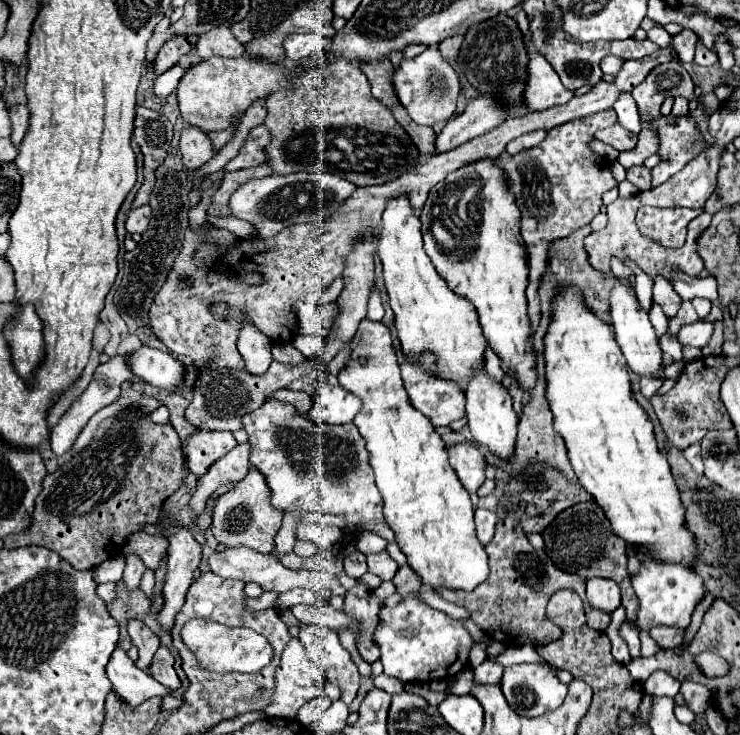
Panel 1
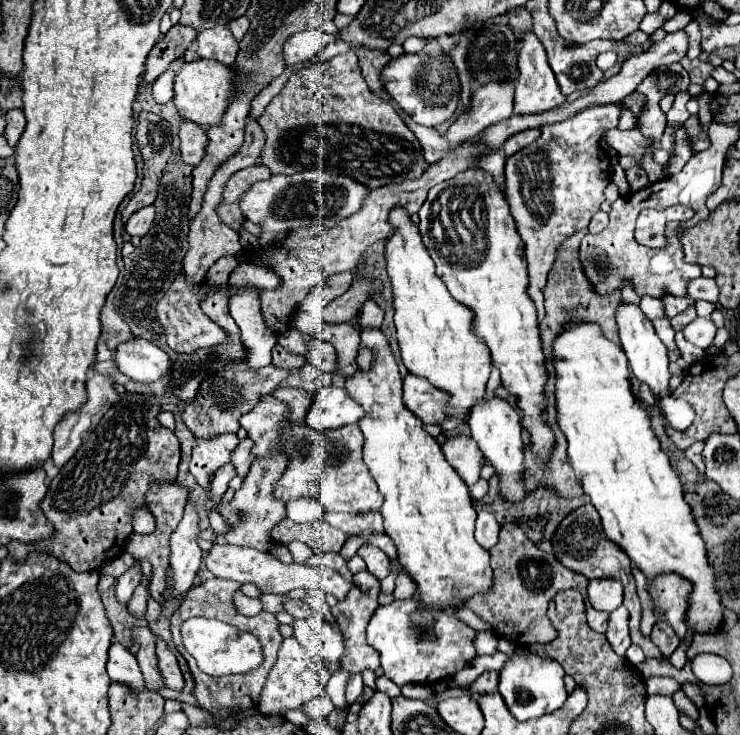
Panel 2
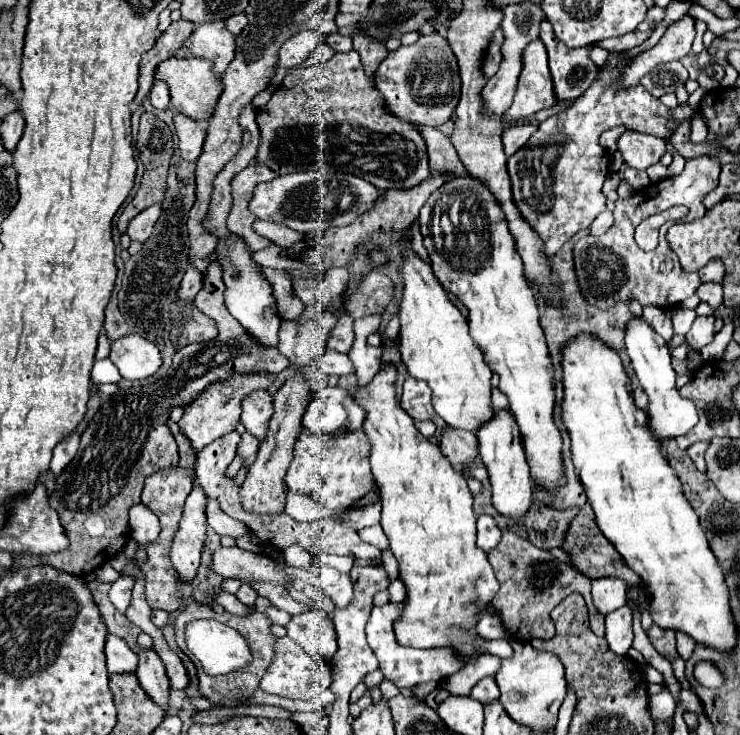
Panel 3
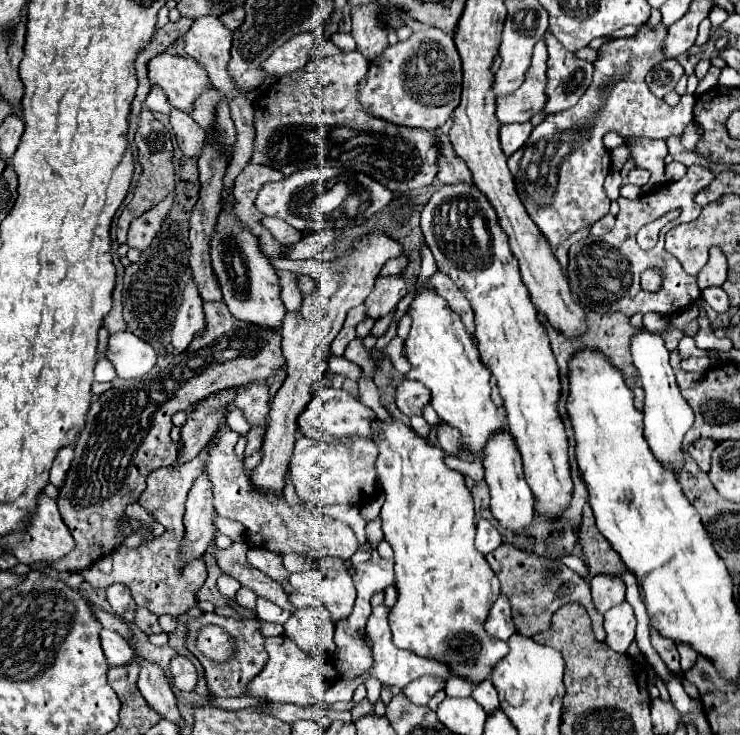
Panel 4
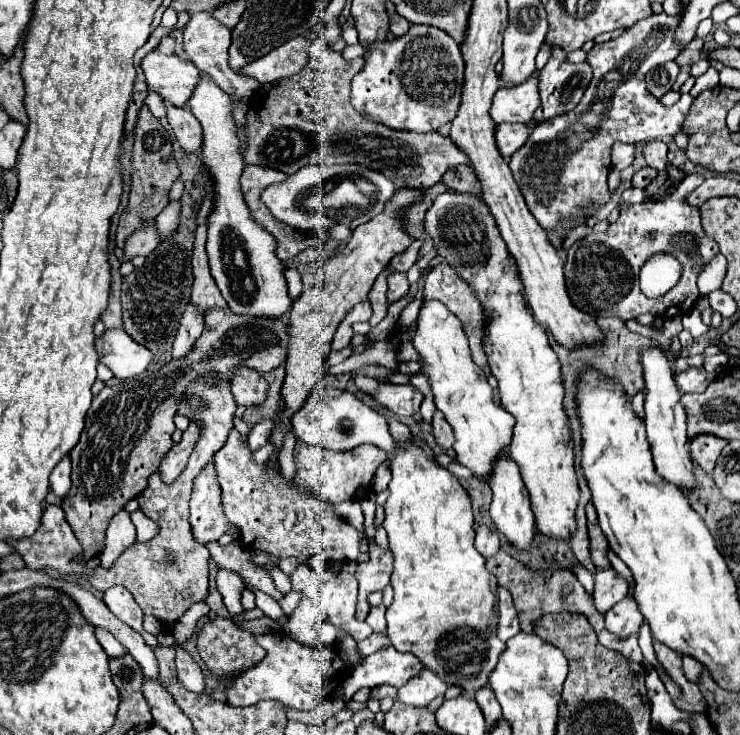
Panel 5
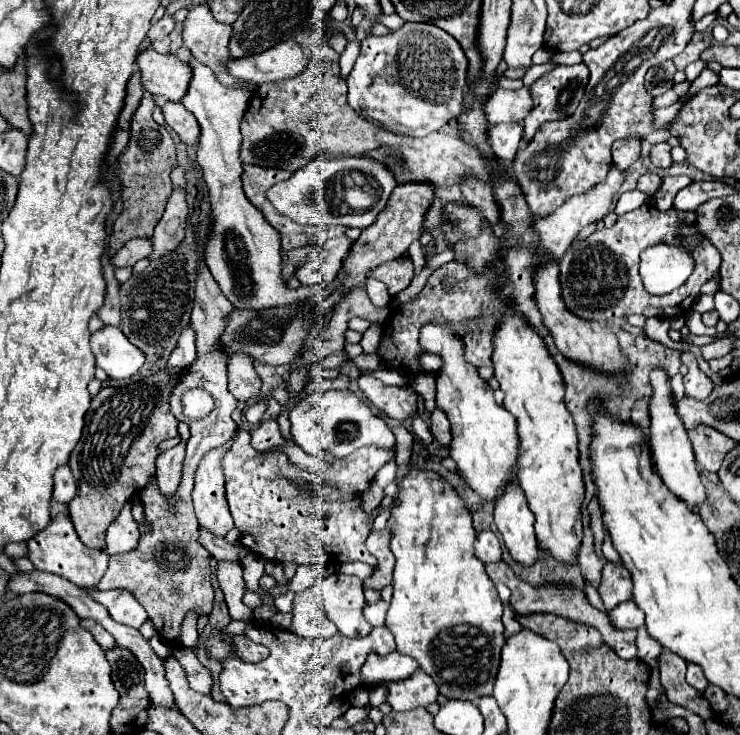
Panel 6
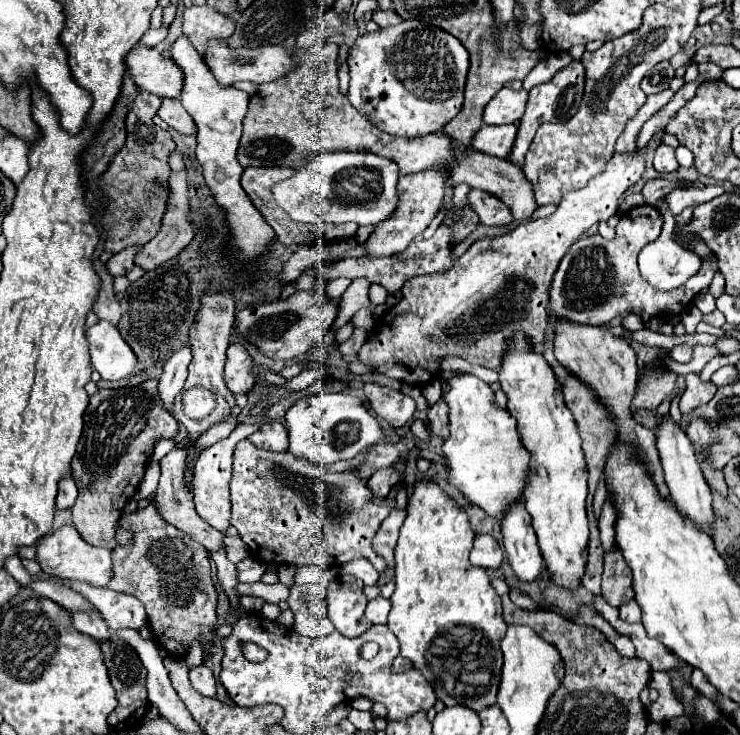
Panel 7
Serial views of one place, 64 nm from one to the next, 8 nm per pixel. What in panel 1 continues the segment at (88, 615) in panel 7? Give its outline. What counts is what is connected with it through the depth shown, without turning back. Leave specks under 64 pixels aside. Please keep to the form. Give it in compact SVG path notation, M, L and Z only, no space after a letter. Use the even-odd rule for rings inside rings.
M116 648L108 666L106 666L108 680L112 682L112 690L118 694L118 698L130 706L138 708L144 700L152 696L166 696L170 694L168 688L164 688L160 682L156 682L152 676L142 672L124 650Z

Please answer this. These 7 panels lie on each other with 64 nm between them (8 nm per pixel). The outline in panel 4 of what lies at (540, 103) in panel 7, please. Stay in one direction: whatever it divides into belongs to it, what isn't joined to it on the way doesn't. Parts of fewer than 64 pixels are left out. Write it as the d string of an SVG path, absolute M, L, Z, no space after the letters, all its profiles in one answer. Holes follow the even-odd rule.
M550 32L544 34L548 46L548 104L546 112L572 108L592 82L594 66L568 52Z

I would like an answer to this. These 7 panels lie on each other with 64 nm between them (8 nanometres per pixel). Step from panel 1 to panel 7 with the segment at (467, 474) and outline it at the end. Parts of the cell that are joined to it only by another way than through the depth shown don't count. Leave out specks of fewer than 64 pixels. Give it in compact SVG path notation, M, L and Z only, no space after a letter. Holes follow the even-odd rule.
M438 400L434 406L430 406L428 424L436 436L440 436L442 440L448 438L448 406L444 400Z

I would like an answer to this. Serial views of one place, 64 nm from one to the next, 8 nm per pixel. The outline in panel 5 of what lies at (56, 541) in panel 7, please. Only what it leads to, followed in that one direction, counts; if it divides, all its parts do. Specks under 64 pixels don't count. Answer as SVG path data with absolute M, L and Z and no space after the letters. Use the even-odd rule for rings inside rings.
M48 504L44 508L44 516L40 518L40 528L30 536L30 538L24 538L24 540L8 540L8 544L14 548L14 552L18 552L22 556L22 560L26 562L26 568L32 568L32 570L38 570L38 568L44 568L44 566L50 566L50 568L56 568L60 574L78 574L78 576L88 576L94 568L100 566L100 560L98 558L92 558L88 562L82 562L82 564L76 564L72 562L72 558L82 550L72 528L68 526L68 522L64 520L64 512L60 506L56 504Z

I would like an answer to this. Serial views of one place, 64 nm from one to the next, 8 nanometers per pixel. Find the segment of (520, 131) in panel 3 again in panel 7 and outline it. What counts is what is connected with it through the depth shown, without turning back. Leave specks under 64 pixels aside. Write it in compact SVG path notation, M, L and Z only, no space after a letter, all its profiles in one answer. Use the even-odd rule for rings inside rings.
M484 124L474 140L472 146L480 152L498 156L498 158L508 158L508 152L512 152L512 144L516 142L516 124L500 124L500 126L488 126Z

